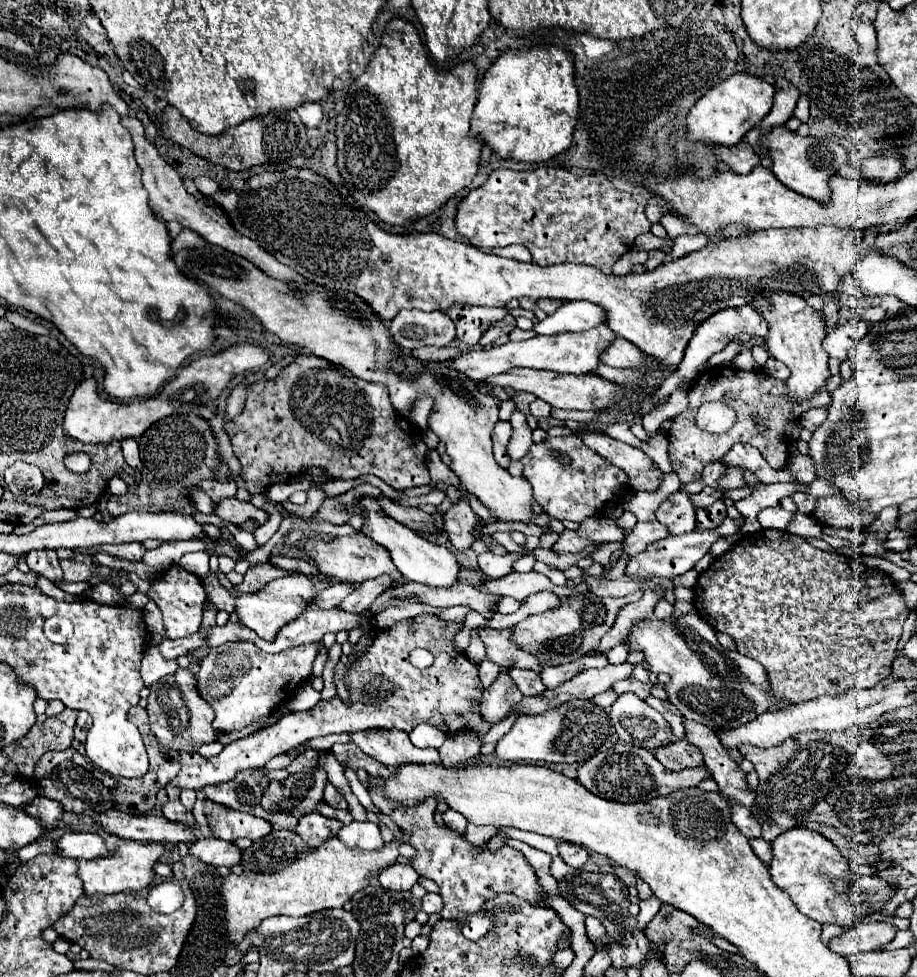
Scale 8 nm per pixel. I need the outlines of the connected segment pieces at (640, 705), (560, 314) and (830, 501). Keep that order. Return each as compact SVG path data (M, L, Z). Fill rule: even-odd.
M632 692L620 694L610 708L610 722L620 742L656 750L674 740L664 716Z
M564 302L554 314L546 316L544 320L534 324L536 334L556 336L564 332L582 332L590 330L604 322L604 312L600 306L592 302Z
M840 496L818 498L812 516L820 524L850 530L864 530L876 518L874 514L862 514L860 510L852 510L852 506L848 506L848 502L844 502L844 498Z

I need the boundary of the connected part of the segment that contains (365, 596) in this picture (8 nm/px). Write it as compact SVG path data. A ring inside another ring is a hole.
M384 574L380 578L374 578L374 580L368 580L368 582L362 582L360 588L354 594L350 594L338 608L352 610L352 612L366 610L380 594L388 592L390 588L394 588L394 580L388 574Z

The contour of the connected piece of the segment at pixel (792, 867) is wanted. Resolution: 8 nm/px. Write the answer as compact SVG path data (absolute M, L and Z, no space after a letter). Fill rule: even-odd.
M792 828L780 834L776 840L772 840L772 854L774 854L772 862L768 864L772 880L792 898L792 902L802 914L820 924L836 924L840 928L850 928L854 922L860 920L858 912L866 914L870 910L880 910L880 906L884 906L894 892L894 888L880 876L854 874L848 860L840 854L840 850L820 832L808 828ZM838 878L848 880L852 886L866 892L868 900L856 906L850 902L850 898L838 894L832 888L832 882Z

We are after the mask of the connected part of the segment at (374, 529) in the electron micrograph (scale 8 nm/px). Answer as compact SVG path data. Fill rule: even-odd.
M362 496L360 504L368 508L368 518L366 518L366 524L364 524L362 532L390 552L396 568L400 570L400 574L406 580L418 582L418 584L424 584L424 586L430 586L430 588L450 588L450 586L458 584L460 564L458 564L456 556L446 546L434 544L434 542L426 540L424 536L418 536L410 528L400 526L392 518L380 514L380 506L372 496Z

